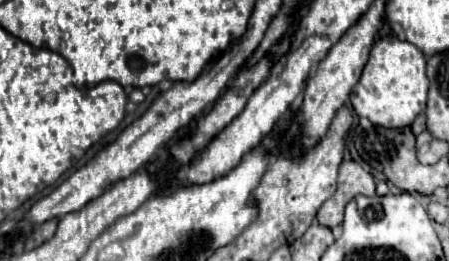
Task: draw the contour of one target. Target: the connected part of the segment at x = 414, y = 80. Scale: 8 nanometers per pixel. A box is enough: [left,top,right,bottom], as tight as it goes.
[351,35,429,129]

